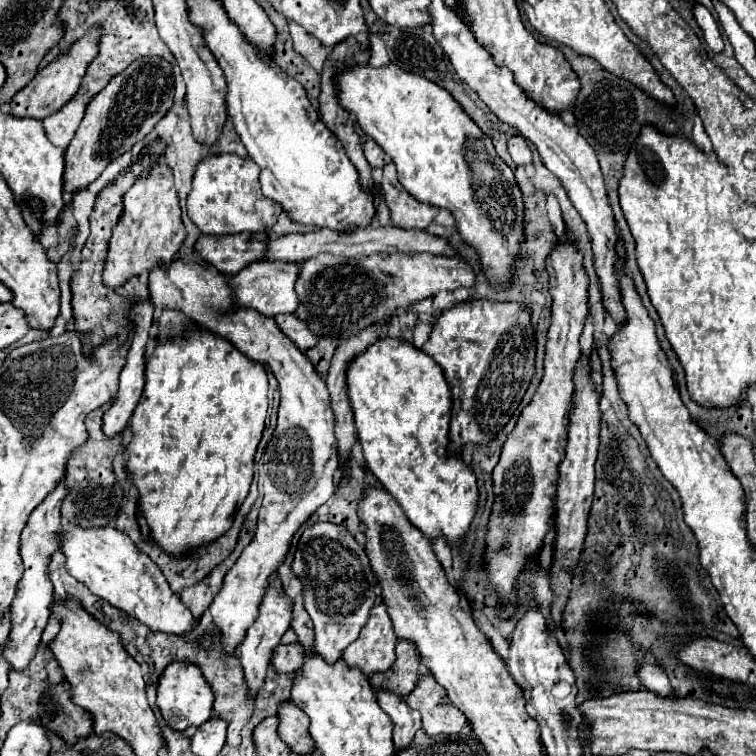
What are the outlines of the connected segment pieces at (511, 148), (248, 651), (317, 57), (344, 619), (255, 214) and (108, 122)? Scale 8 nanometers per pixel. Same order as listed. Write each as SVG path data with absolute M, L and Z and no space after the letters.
M510 136L508 138L508 152L516 164L526 166L532 162L532 152L528 148L528 142L522 136Z
M188 254L184 258L174 258L168 266L152 268L148 288L154 308L182 310L192 322L224 336L254 362L268 364L280 384L278 426L260 460L264 470L264 502L258 516L258 528L252 542L244 548L236 564L226 574L224 586L210 606L214 624L222 634L222 646L226 652L234 652L238 648L246 682L250 694L254 696L264 684L272 650L280 644L282 634L292 622L292 598L284 594L278 578L272 578L270 586L268 578L284 562L296 530L324 502L328 502L336 490L334 472L338 470L340 460L330 396L326 382L318 376L304 352L282 334L274 318L264 318L258 310L238 306L228 286L228 278L202 256Z
M288 20L288 30L290 30L290 36L292 36L292 42L294 42L294 50L298 54L302 54L306 58L306 62L316 70L318 73L322 73L322 66L330 54L330 48L322 46L312 34L308 34L302 26L298 26L296 22L290 22Z
M316 522L300 536L292 570L304 586L304 606L314 622L314 650L326 662L336 662L344 648L358 638L376 602L376 576L366 552L344 526Z
M236 154L206 156L198 162L188 196L188 216L202 230L202 234L236 234L236 232L270 232L276 224L282 206L266 198L258 182L260 170L252 158L244 160Z
M138 58L124 72L116 74L102 92L98 92L64 152L64 192L76 194L88 188L102 170L120 154L142 140L170 110L174 98L172 64L162 58Z

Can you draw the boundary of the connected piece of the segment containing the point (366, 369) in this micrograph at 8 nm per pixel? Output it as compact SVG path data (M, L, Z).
M382 338L348 366L348 396L354 410L356 432L364 448L364 460L372 474L398 500L410 522L426 538L444 538L450 546L460 546L476 516L480 492L472 466L464 464L462 458L456 458L456 454L450 454L448 450L452 396L442 368L408 342Z

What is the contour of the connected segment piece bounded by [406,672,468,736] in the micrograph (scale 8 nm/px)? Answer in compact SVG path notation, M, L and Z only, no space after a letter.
M430 672L420 676L406 704L422 714L422 730L430 736L456 734L468 724L468 718L450 702L448 694Z

